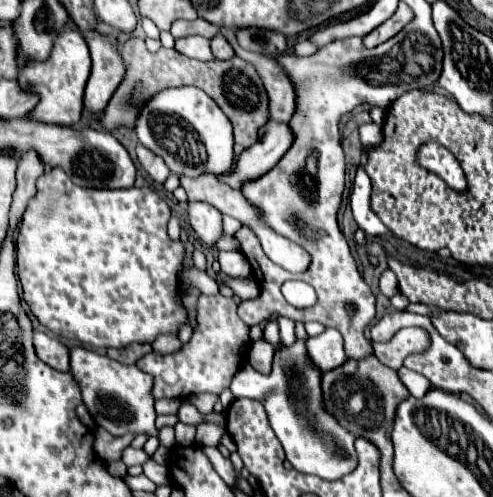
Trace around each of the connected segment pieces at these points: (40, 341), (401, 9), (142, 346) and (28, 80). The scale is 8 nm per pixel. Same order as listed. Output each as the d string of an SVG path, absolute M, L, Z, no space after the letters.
M36 331L34 333L34 347L36 347L36 355L44 363L48 363L50 367L54 367L58 371L70 371L70 351L56 337Z
M400 3L398 9L396 9L396 13L394 13L390 19L386 19L380 27L376 27L374 31L370 31L370 33L364 37L364 45L366 45L366 47L376 47L376 45L388 41L388 39L390 39L392 35L396 35L410 19L412 19L412 11L408 11L408 7L404 7L404 3Z
M132 343L132 345L122 347L122 349L110 347L110 349L106 349L106 355L124 363L124 365L134 365L136 359L140 359L142 355L146 355L150 351L152 351L152 343Z
M62 31L56 37L54 51L48 61L28 63L18 73L18 85L22 91L38 95L38 105L32 109L30 119L46 125L74 125L84 111L84 87L90 77L90 53L84 37L78 31Z

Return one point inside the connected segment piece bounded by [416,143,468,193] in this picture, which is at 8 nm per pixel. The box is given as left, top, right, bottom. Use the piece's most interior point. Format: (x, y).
(437, 159)

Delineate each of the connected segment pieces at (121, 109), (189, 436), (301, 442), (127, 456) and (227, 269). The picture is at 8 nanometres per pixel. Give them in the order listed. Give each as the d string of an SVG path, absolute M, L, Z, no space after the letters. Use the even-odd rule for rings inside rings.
M130 37L122 47L124 63L126 63L126 75L124 81L114 91L112 99L108 101L106 109L98 115L98 123L106 131L116 129L134 129L140 111L146 107L146 101L160 93L162 89L172 89L180 85L194 85L202 89L206 95L210 95L216 105L224 111L224 115L234 125L234 141L250 147L258 139L258 129L268 121L268 97L264 91L264 85L260 83L260 77L256 75L254 67L246 63L240 57L232 57L228 61L196 61L190 59L176 49L162 47L160 51L152 53L146 49L144 39Z
M178 422L174 426L175 442L177 445L187 447L195 443L196 426Z
M296 321L296 335L298 341L292 347L284 347L276 353L270 375L262 375L244 363L238 375L234 375L230 391L234 397L252 397L264 403L268 409L270 425L286 451L286 459L296 471L312 473L322 479L338 479L356 467L354 437L348 435L348 431L344 431L336 419L324 411L322 371L311 361L307 351L304 351L304 339L308 335L304 331L304 323L300 321ZM292 376L299 376L300 387L292 386Z
M128 447L128 449L124 449L122 459L124 459L124 463L130 467L130 465L144 465L144 463L150 459L150 455L148 455L144 449Z
M220 251L218 261L222 267L222 273L230 277L246 277L252 273L252 269L248 267L248 259L244 259L242 251Z

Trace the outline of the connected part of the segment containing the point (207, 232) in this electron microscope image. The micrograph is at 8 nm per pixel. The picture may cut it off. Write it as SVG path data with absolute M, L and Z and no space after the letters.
M190 203L188 205L190 227L198 233L198 237L206 245L214 245L216 239L222 235L222 215L208 203Z

